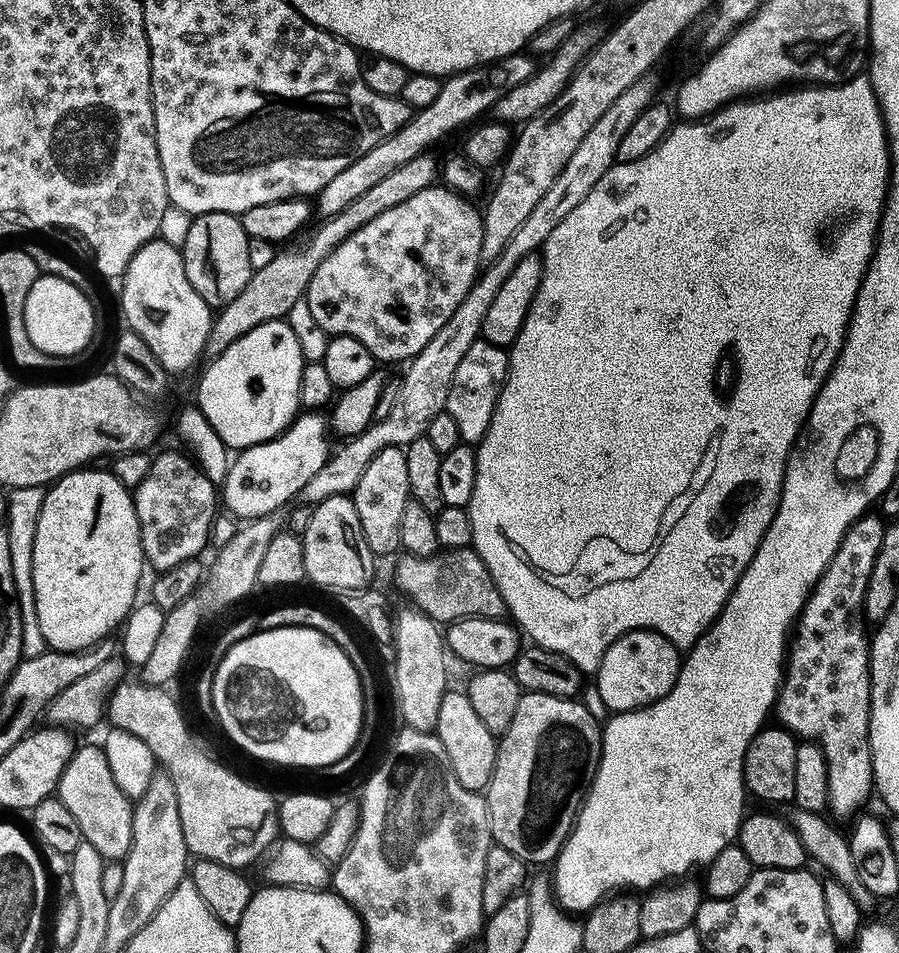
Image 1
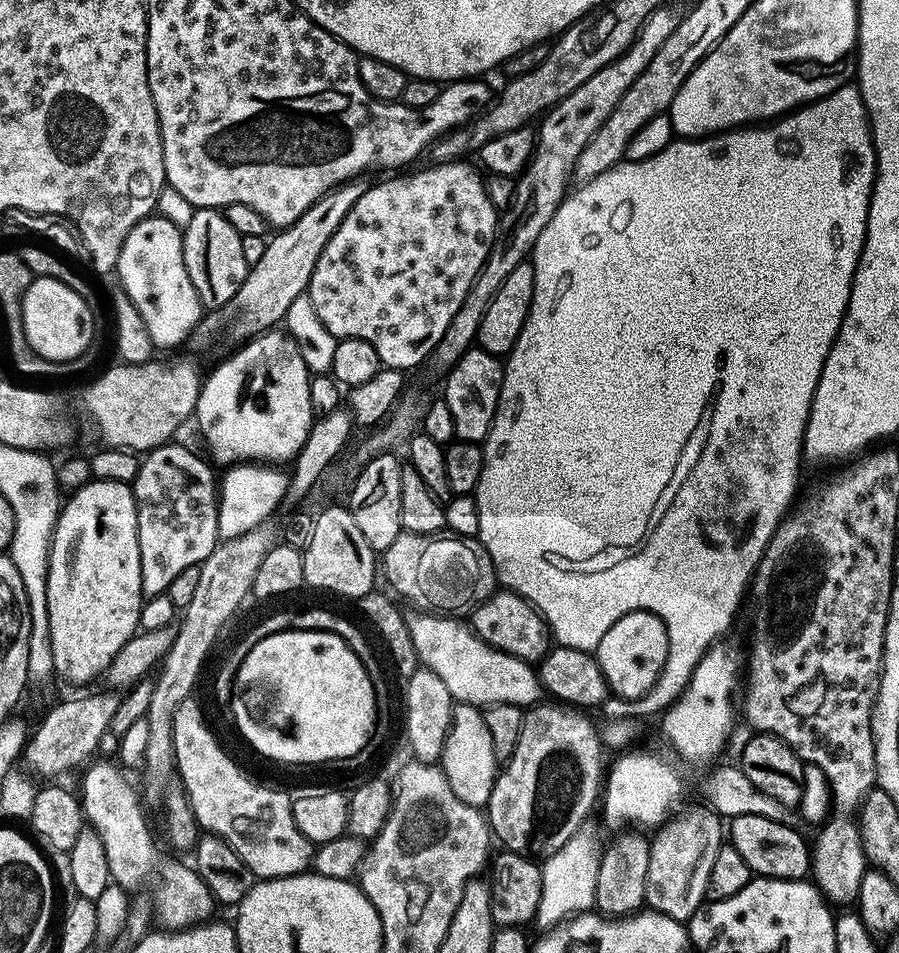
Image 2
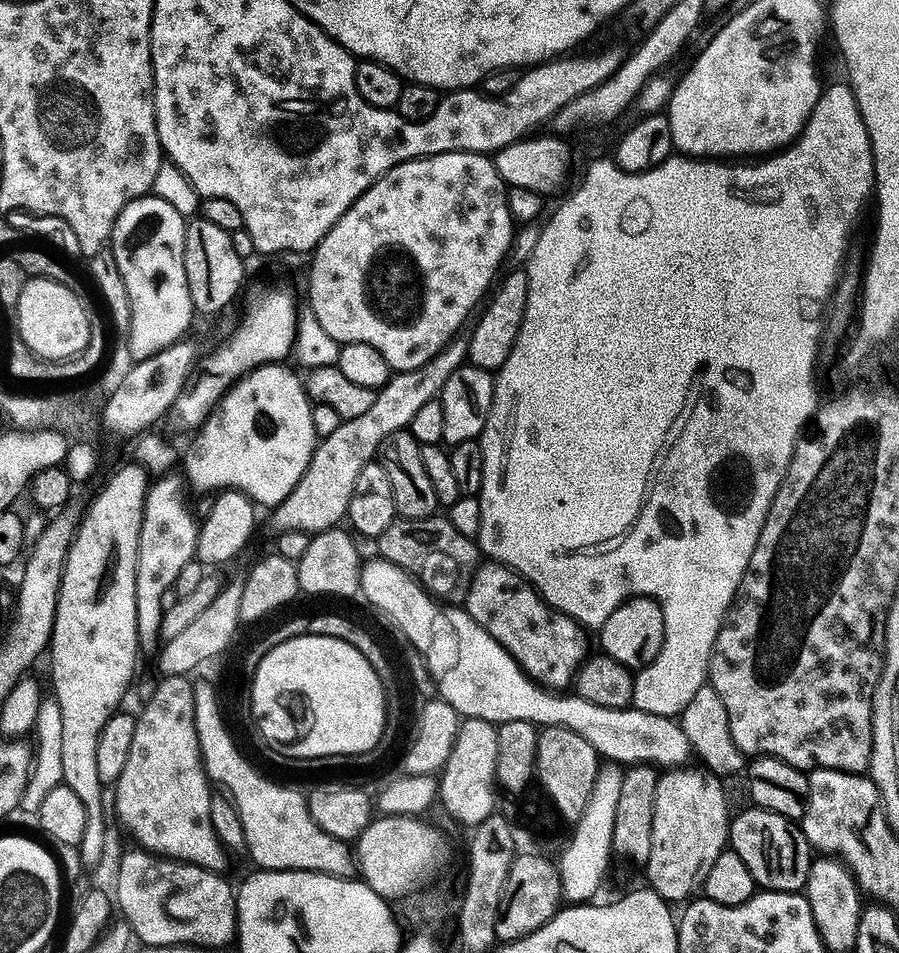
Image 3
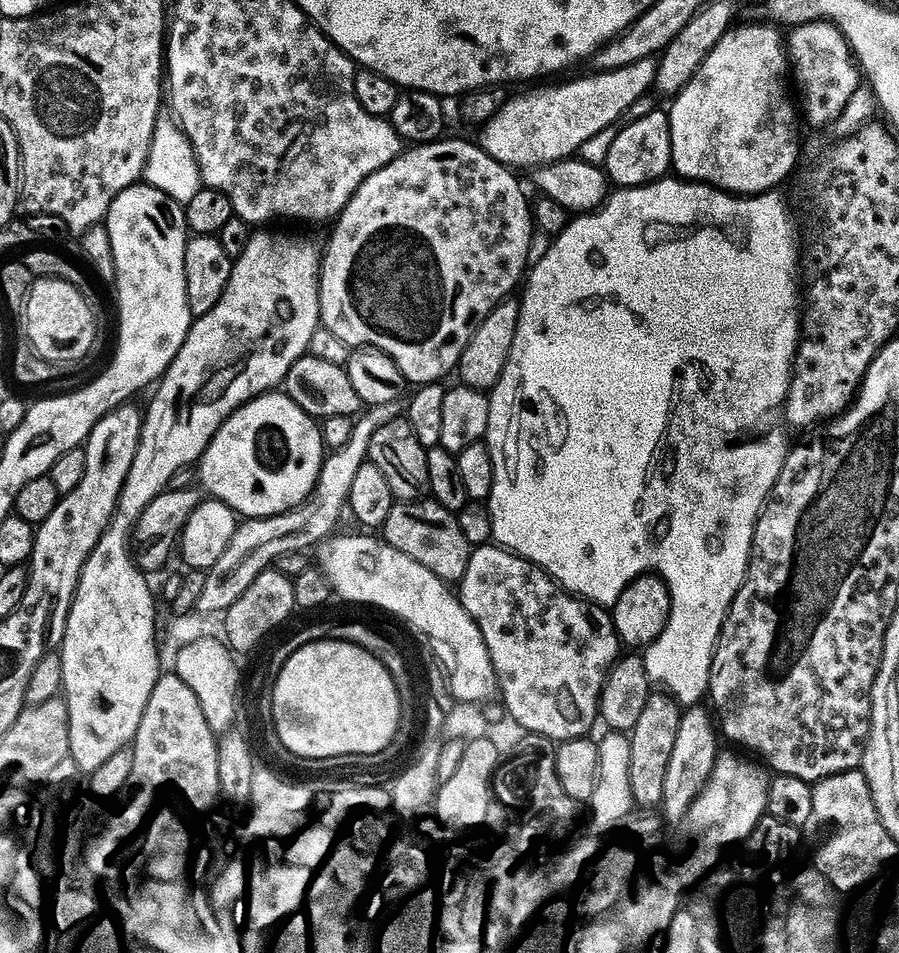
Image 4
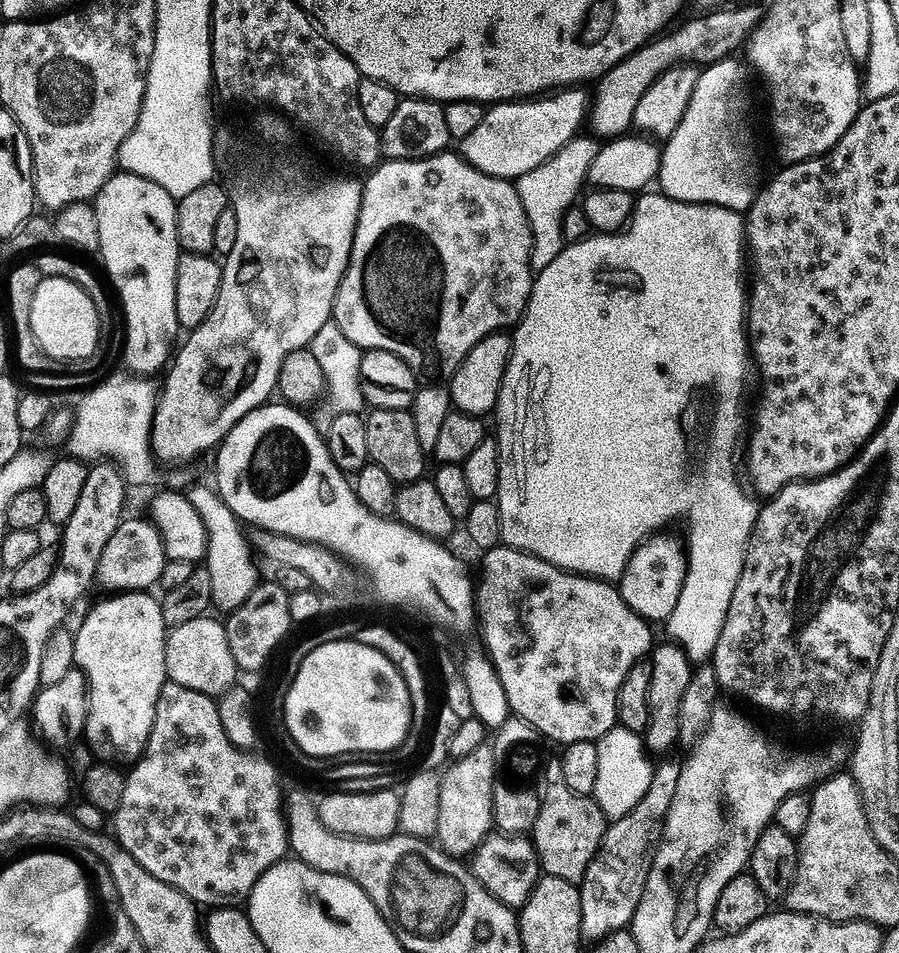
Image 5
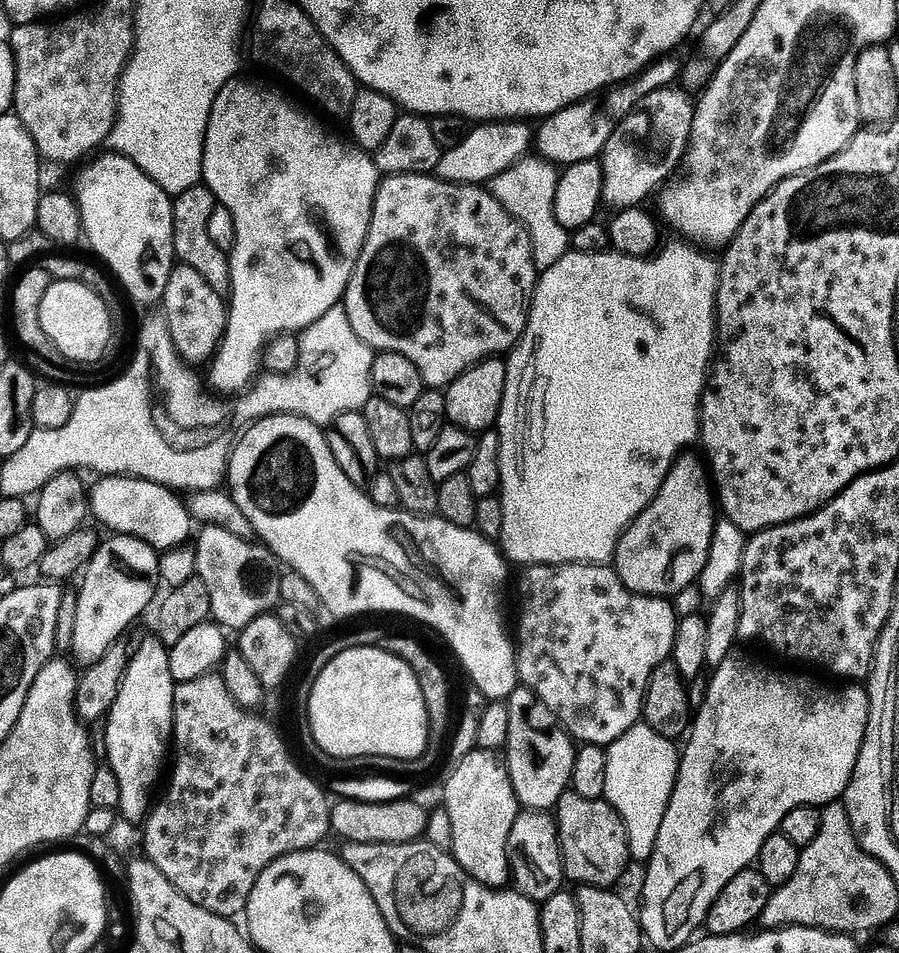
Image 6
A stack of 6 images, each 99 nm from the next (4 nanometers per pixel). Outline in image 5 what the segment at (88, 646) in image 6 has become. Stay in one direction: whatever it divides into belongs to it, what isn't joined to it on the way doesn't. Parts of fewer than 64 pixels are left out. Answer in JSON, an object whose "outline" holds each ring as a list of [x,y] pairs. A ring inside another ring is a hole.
{"outline":[[[125,519],[114,530],[114,538],[106,542],[106,550],[102,550],[102,558],[98,562],[96,579],[99,587],[109,588],[109,593],[148,592],[159,585],[163,571],[169,562],[164,553],[164,539],[151,519]]]}

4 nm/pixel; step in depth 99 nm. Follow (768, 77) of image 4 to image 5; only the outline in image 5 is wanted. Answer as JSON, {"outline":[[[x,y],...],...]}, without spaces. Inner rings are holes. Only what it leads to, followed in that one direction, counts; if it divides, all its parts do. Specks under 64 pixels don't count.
{"outline":[[[736,58],[720,60],[701,71],[682,126],[663,145],[658,187],[672,200],[683,204],[713,204],[741,214],[747,214],[756,201],[762,179],[756,148],[748,133],[749,69],[738,61]]]}

